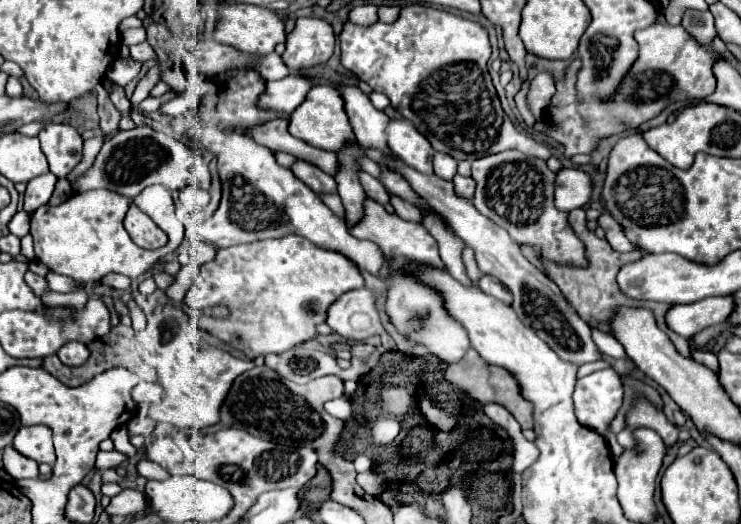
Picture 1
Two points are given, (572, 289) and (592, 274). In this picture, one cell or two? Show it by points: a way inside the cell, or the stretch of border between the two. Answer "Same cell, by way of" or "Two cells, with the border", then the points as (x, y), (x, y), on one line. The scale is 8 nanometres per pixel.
Same cell, by way of (582, 280)

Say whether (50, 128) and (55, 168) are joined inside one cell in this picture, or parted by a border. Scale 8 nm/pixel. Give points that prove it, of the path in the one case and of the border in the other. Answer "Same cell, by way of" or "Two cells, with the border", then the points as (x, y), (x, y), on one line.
Same cell, by way of (48, 148)

